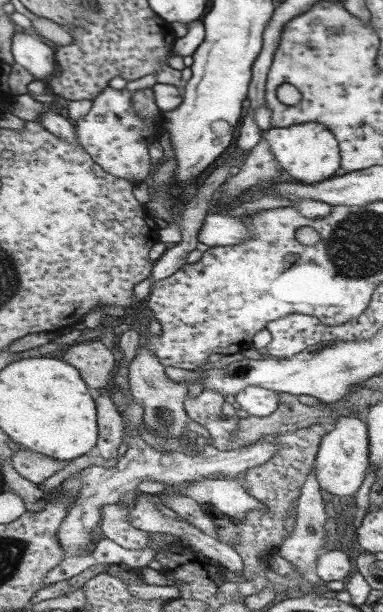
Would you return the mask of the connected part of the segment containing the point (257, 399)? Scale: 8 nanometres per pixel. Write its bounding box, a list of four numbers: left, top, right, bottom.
[235,387,279,416]

